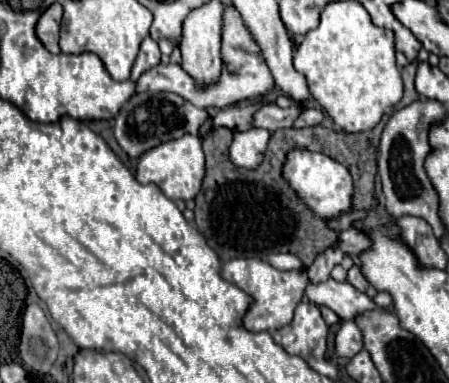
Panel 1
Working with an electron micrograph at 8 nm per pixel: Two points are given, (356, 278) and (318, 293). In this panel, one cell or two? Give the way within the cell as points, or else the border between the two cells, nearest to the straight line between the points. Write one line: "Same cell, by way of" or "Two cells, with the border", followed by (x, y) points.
Two cells, with the border (347, 281), (352, 286), (354, 286), (356, 290), (359, 290), (360, 292), (367, 294), (370, 298), (373, 298)

